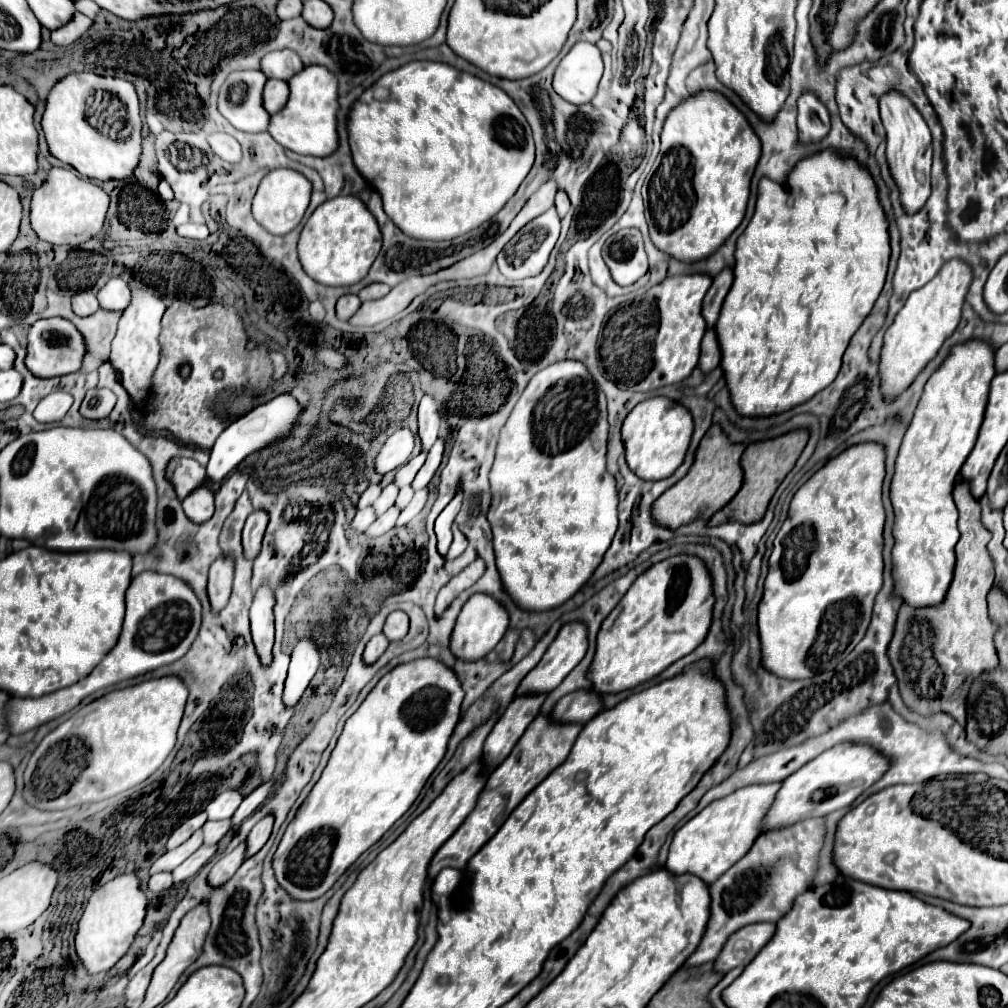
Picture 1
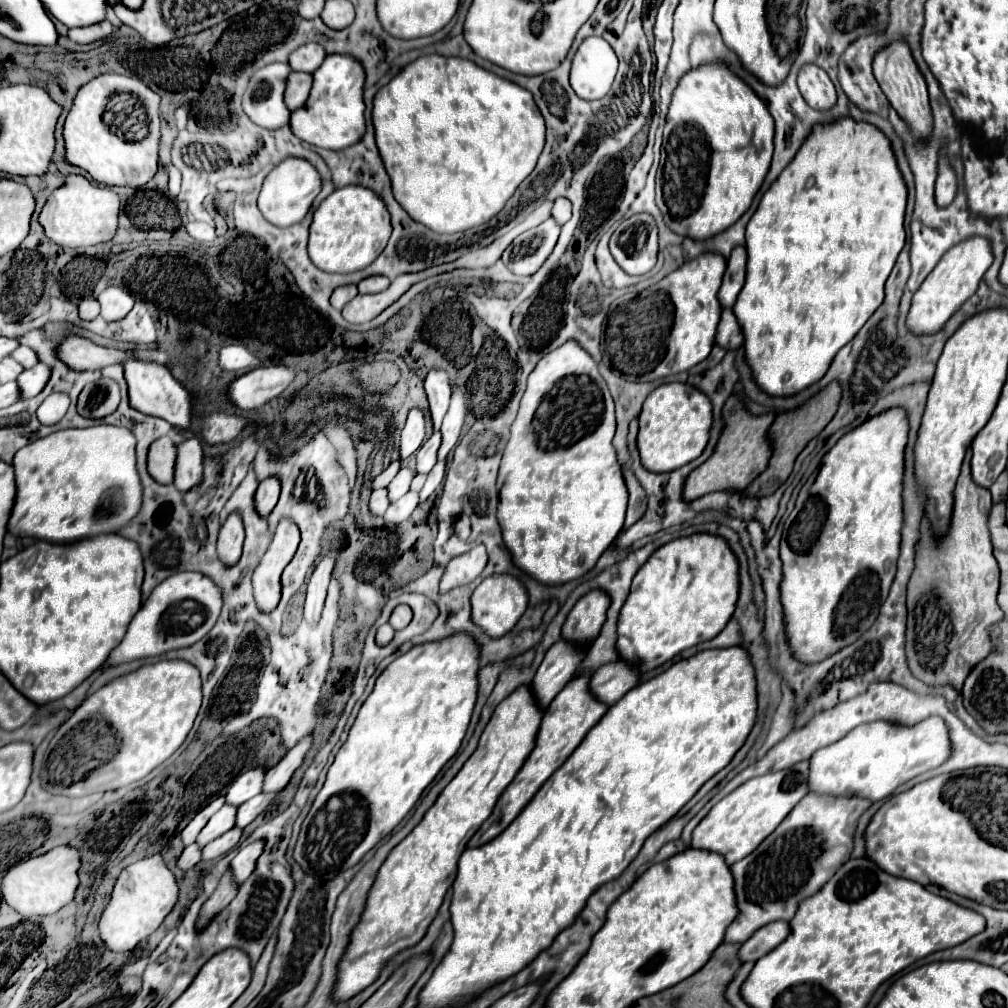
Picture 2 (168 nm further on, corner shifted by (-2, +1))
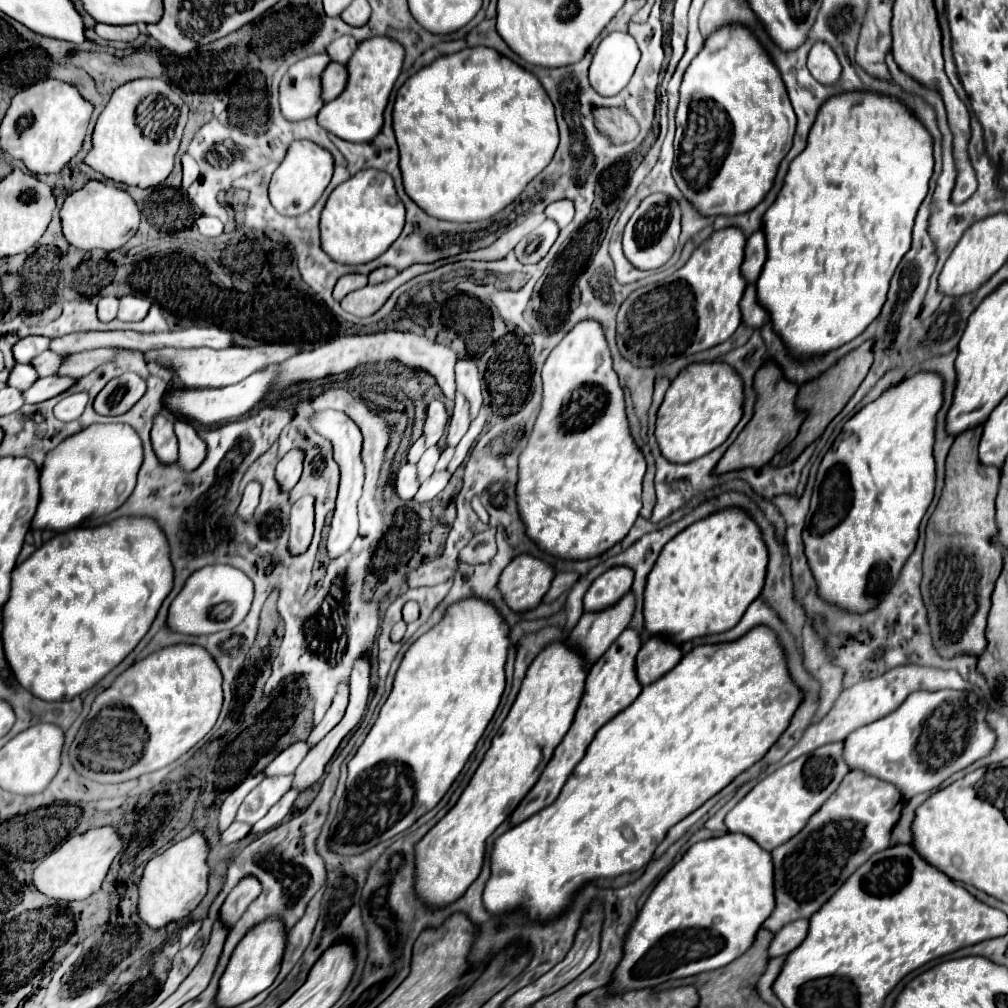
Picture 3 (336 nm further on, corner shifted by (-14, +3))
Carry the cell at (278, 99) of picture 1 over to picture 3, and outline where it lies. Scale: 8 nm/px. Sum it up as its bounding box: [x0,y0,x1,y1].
[322,62,346,102]

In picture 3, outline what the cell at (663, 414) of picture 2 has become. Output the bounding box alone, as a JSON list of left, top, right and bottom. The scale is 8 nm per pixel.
[656,364,742,464]

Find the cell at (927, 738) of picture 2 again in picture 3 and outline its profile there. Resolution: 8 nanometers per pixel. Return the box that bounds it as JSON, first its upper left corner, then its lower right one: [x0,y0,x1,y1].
[844,692,996,800]

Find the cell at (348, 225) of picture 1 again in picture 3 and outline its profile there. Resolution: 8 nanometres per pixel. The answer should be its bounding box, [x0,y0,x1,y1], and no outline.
[322,170,404,264]

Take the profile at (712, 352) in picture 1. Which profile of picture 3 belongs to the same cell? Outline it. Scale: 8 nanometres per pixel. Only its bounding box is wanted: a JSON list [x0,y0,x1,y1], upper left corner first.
[740,284,766,328]

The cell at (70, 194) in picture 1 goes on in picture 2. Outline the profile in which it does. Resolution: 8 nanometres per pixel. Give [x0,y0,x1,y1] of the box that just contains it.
[38,174,120,248]

